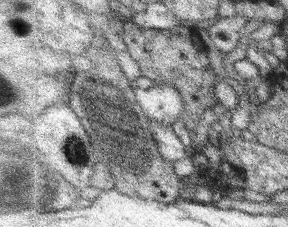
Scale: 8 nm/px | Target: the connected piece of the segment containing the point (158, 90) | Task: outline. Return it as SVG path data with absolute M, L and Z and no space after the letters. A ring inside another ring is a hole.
M155 84L151 88L140 88L136 91L148 118L164 126L174 127L174 123L178 122L186 111L184 95L174 84Z

